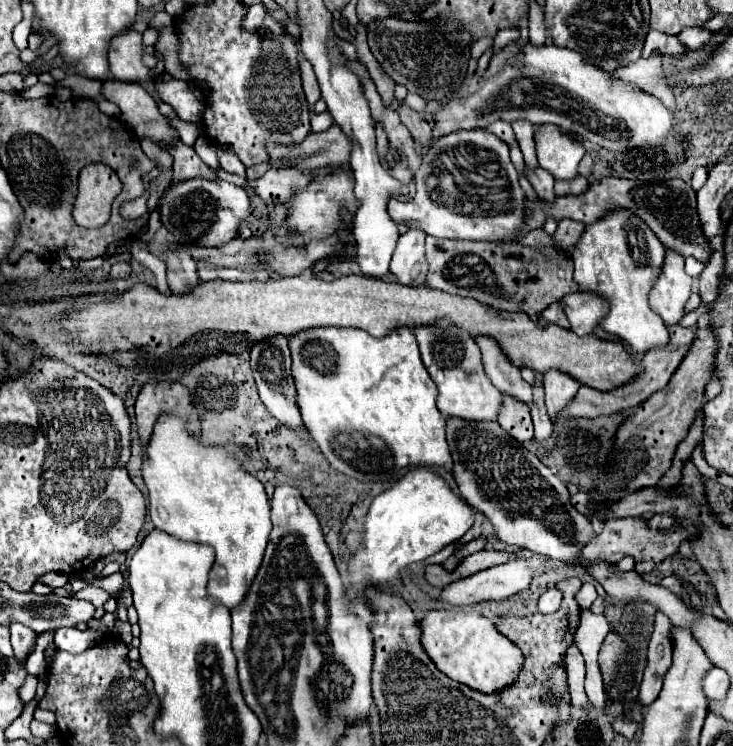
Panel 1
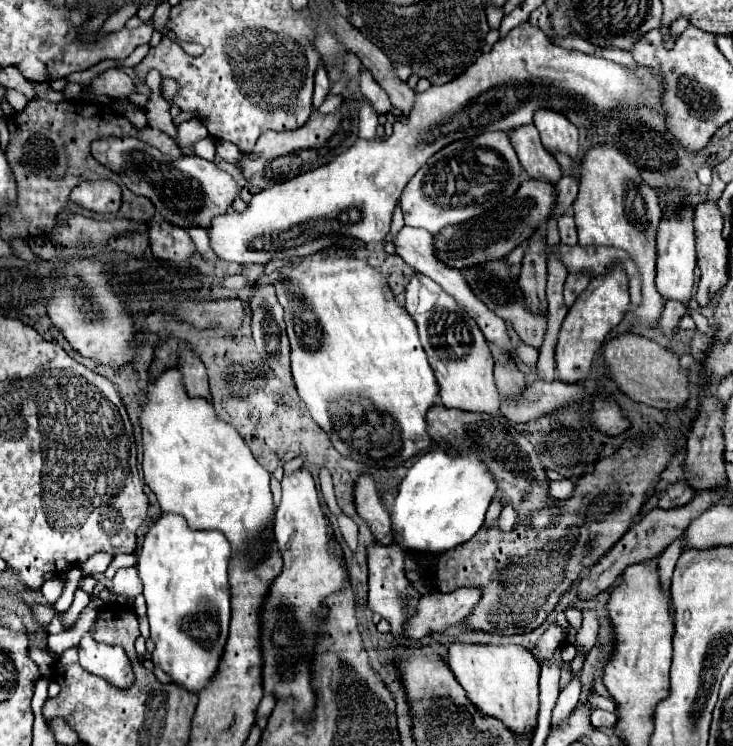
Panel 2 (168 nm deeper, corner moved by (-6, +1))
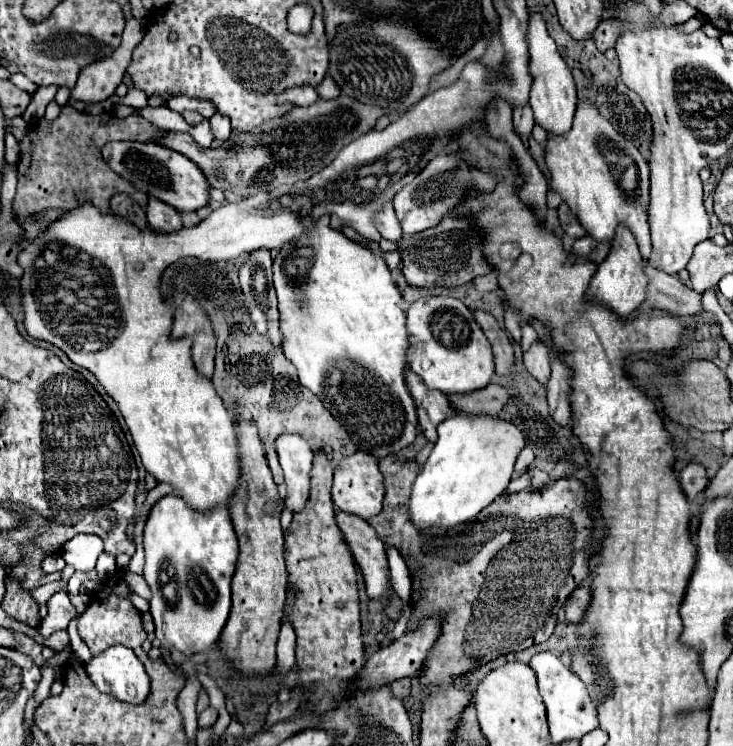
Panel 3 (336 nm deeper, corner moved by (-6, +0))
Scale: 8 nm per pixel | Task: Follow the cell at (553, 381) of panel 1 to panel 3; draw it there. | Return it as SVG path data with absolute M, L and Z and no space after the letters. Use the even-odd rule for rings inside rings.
M619 227L617 235L613 239L611 251L607 255L607 259L597 267L597 273L591 277L589 289L585 293L587 301L605 305L607 309L611 309L617 317L625 319L629 317L645 299L645 287L647 287L647 277L641 271L641 255L635 243L635 237L631 235L631 231L627 227Z

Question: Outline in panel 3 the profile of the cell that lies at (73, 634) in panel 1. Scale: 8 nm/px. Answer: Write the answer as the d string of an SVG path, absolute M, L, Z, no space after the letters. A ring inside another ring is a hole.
M113 645L85 663L95 687L125 703L143 703L149 695L149 677L143 663L125 645Z

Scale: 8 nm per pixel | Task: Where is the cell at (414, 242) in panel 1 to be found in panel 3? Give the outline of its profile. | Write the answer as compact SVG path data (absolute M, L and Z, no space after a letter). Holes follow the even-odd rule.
M431 295L417 299L407 311L409 365L429 389L445 395L465 395L491 383L495 373L493 353L473 313L455 297Z

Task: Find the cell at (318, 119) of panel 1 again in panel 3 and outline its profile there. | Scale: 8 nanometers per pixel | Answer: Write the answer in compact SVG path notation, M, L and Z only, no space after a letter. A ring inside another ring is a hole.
M325 77L323 79L323 83L319 83L317 85L317 93L319 93L319 97L323 97L323 99L335 99L335 97L339 97L339 85L331 79L331 77Z

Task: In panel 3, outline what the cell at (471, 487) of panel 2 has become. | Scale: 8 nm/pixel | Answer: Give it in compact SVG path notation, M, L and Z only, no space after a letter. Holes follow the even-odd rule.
M457 415L447 421L443 421L437 427L439 441L435 443L429 459L421 467L413 487L411 487L411 497L409 497L409 517L417 529L429 529L429 527L441 527L441 529L451 529L459 527L479 515L481 509L491 505L507 487L515 459L519 451L525 447L523 433L509 421L503 421L499 417L489 417L489 415L479 415L479 417L467 417L467 415Z

